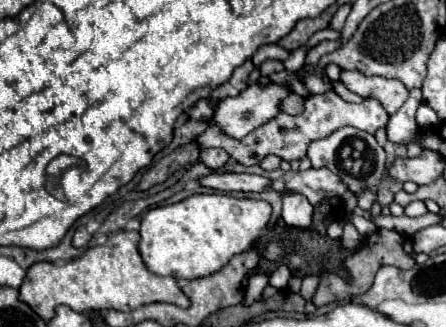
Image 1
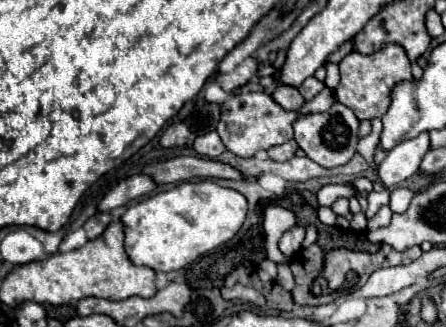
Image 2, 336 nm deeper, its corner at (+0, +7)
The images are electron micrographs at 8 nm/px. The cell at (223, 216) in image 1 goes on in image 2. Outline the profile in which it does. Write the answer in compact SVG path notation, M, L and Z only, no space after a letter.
M185 181L175 185L173 189L159 191L139 203L133 203L121 215L123 231L125 231L125 251L135 265L151 267L153 271L177 271L191 265L199 255L217 249L221 243L235 237L241 229L247 215L247 199L227 187L221 187L213 181Z

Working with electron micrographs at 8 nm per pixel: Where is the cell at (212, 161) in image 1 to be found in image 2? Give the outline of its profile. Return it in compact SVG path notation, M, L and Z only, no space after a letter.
M209 131L205 135L199 135L193 143L193 149L199 153L199 155L205 155L209 159L215 159L217 155L221 155L225 151L225 145L221 141L221 137L217 135L217 131Z

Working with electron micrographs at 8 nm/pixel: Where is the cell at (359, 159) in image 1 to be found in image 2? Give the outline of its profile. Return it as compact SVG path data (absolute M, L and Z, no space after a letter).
M335 101L331 105L329 111L325 113L307 113L307 115L299 115L293 123L293 139L297 141L297 145L305 151L305 155L309 159L313 159L315 163L319 163L321 167L339 167L345 165L357 151L357 131L359 131L359 119L355 117L355 113L341 105L339 101Z

